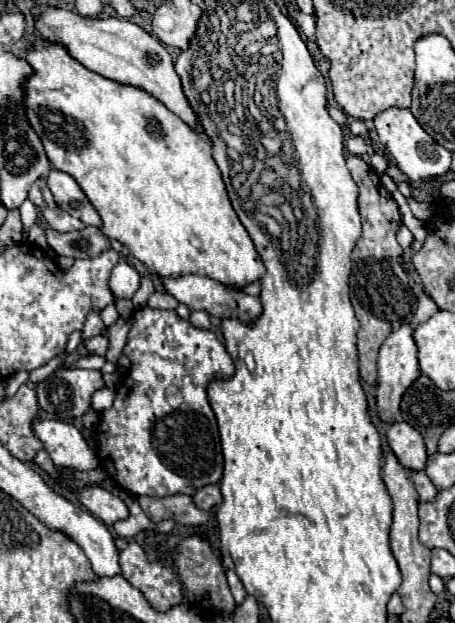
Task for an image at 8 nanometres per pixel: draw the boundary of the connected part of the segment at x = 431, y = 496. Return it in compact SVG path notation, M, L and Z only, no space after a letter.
M420 470L420 472L410 472L410 478L412 478L412 482L416 484L420 502L432 502L432 500L436 500L438 490L434 488L434 484L430 482L430 478L426 476L424 470Z

